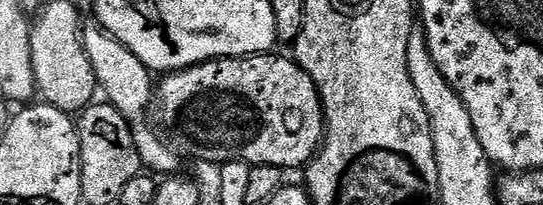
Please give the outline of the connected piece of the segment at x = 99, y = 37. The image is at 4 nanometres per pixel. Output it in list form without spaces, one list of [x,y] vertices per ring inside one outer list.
[[[90,30],[83,31],[82,45],[88,54],[88,62],[92,62],[92,70],[98,79],[101,95],[106,95],[103,97],[128,121],[130,127],[134,129],[136,150],[140,154],[143,165],[145,165],[147,169],[155,168],[155,170],[150,169],[155,173],[177,173],[179,171],[178,163],[180,163],[178,153],[170,147],[169,143],[167,143],[157,131],[154,133],[153,130],[146,125],[146,112],[148,116],[156,91],[156,84],[152,79],[150,69],[146,68],[144,62],[140,62],[140,58],[136,58],[136,54],[132,54],[132,50],[125,48],[116,37],[110,35],[110,33],[105,30],[97,31],[98,32],[90,32]]]

